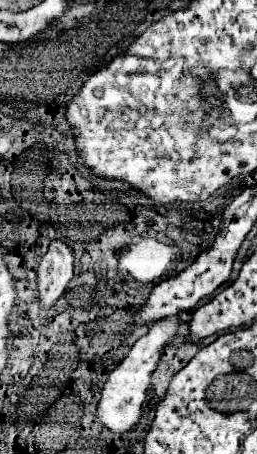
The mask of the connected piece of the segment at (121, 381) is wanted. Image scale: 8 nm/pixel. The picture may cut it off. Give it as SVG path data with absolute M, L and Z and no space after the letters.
M176 315L176 317L166 317L164 321L158 321L156 325L152 325L148 335L140 337L130 349L130 353L120 361L120 365L108 375L108 381L102 387L102 397L96 413L98 413L98 421L112 433L130 431L138 423L142 415L142 403L146 401L146 389L150 387L150 375L160 361L160 351L164 349L164 345L174 335L178 335L178 323L180 323L180 317Z

